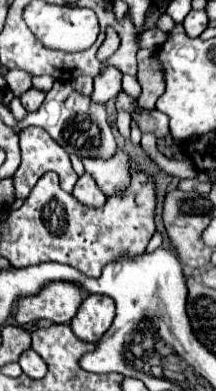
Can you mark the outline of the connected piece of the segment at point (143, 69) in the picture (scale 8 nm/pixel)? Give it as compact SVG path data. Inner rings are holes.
M138 50L138 82L142 86L142 94L138 98L140 106L154 108L156 100L164 92L162 68L154 58L154 50Z

